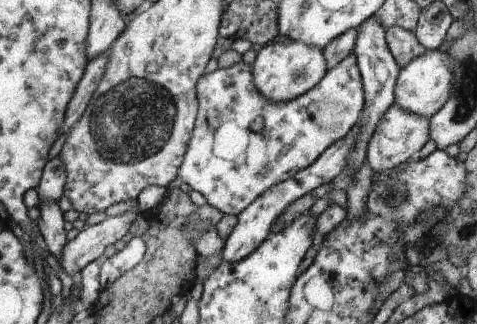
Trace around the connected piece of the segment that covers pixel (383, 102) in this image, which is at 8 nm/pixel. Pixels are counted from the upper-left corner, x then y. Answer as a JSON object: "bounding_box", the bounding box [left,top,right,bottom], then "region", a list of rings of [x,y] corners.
{"bounding_box":[333,16,400,190],"region":[[[373,16],[361,22],[357,28],[357,40],[354,53],[357,55],[357,66],[363,82],[363,109],[360,112],[359,124],[360,134],[358,135],[358,144],[353,151],[352,158],[344,171],[337,175],[333,180],[333,190],[345,189],[351,184],[352,168],[361,164],[366,157],[366,146],[372,137],[377,124],[380,122],[381,115],[391,106],[394,100],[396,78],[400,74],[400,68],[395,63],[393,56],[384,39],[384,30],[380,22]]]}

